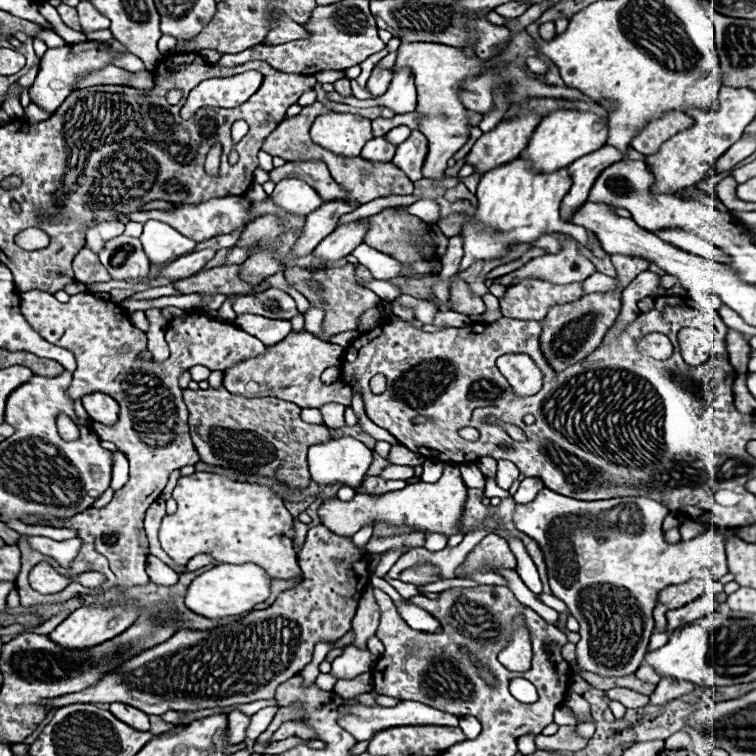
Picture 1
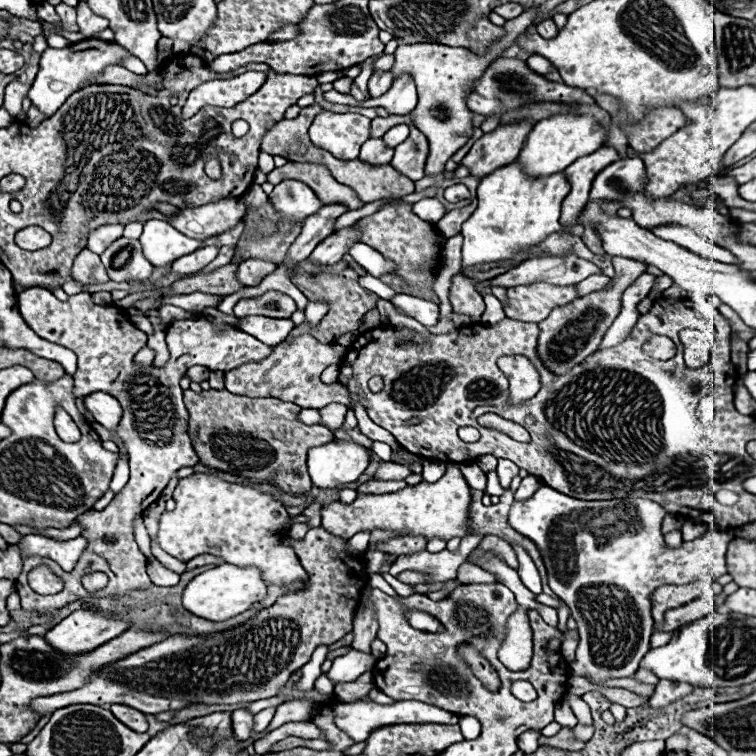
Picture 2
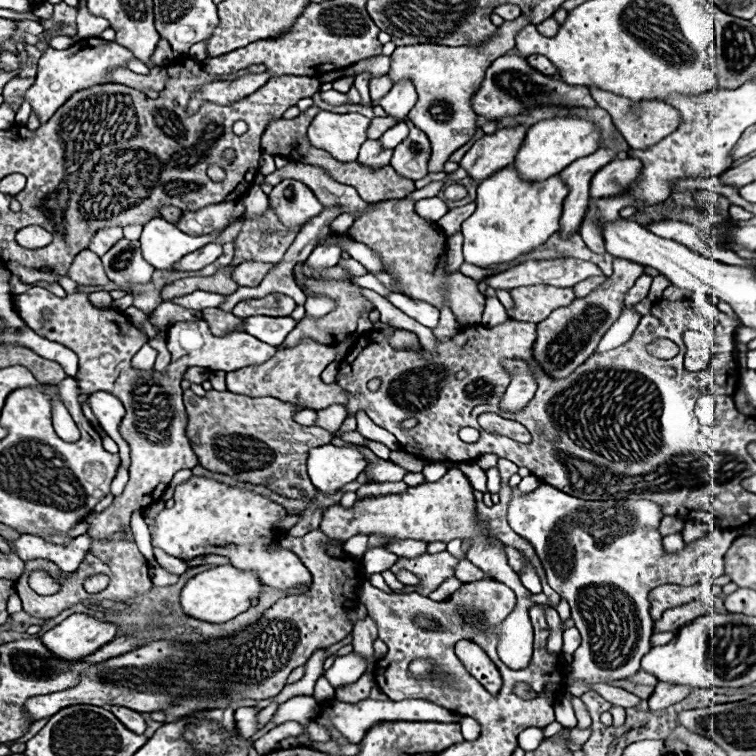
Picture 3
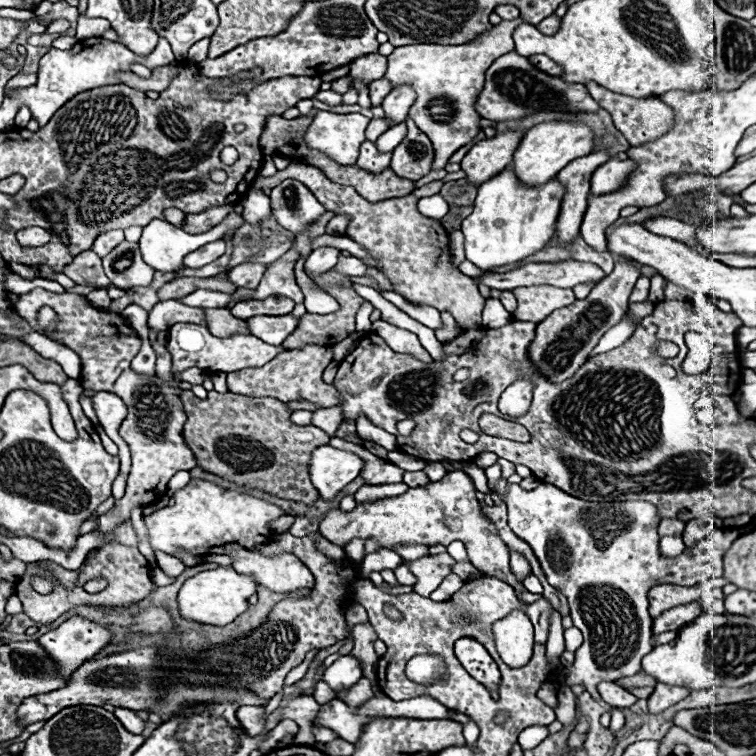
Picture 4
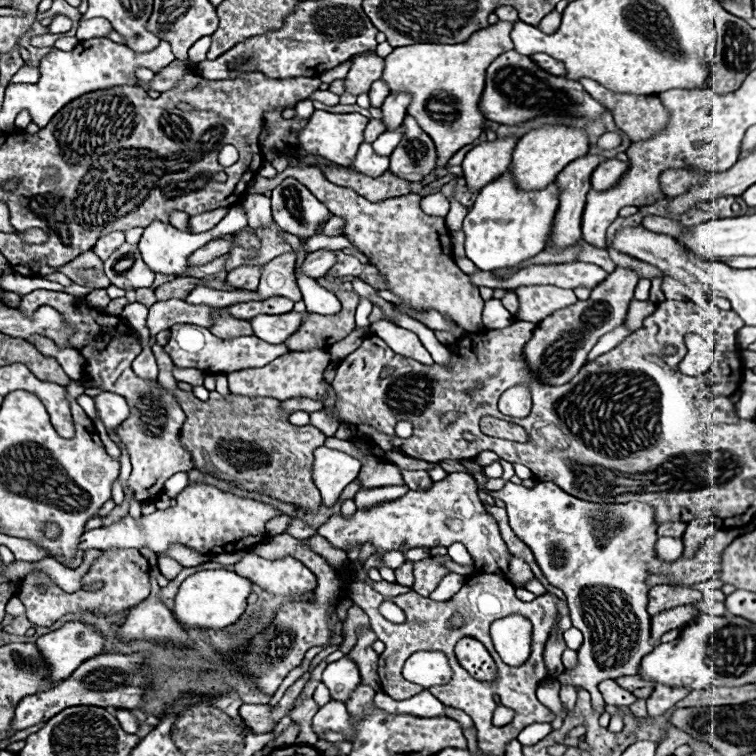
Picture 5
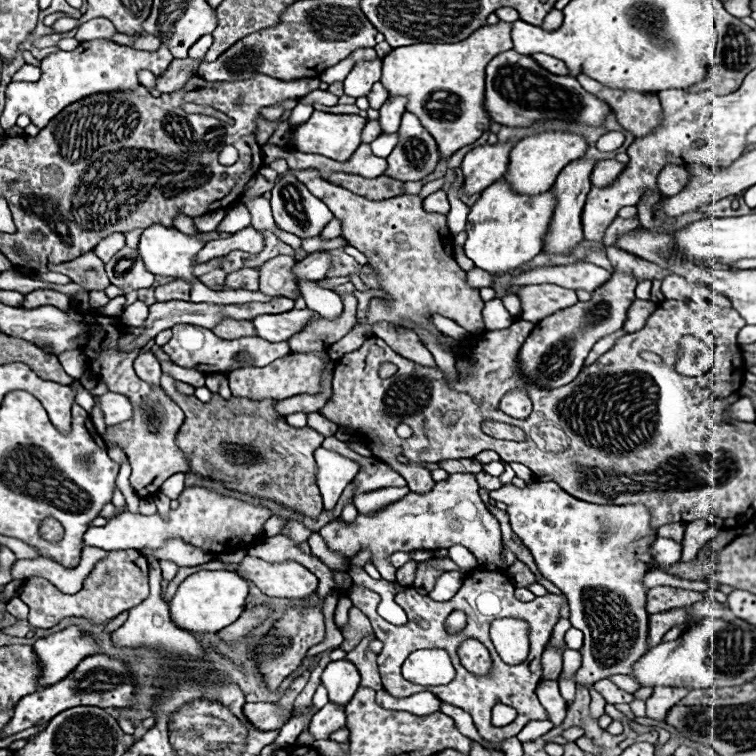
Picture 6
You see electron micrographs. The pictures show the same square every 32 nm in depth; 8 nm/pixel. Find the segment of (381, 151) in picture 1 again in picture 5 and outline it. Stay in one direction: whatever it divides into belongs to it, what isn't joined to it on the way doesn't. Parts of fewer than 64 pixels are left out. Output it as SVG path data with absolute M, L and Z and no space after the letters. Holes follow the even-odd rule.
M364 142L360 148L358 148L358 154L354 158L354 162L348 166L350 170L356 170L360 174L368 174L372 178L384 174L388 170L388 156L378 156L374 150L372 150L372 144Z

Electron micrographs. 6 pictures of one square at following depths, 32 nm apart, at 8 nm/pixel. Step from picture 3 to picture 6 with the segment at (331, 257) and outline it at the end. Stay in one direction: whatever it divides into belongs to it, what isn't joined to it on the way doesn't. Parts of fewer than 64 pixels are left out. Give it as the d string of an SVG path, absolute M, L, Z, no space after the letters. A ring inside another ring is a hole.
M326 252L308 254L302 262L292 268L294 282L300 280L322 280L326 278L326 270L330 268L330 256Z

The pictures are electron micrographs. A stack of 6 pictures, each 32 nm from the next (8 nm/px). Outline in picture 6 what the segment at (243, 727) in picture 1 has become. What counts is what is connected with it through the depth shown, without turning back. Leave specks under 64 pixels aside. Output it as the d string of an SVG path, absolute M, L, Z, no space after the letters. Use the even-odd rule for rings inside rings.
M246 702L244 716L260 730L276 730L288 718L292 718L292 708L282 710L278 702Z

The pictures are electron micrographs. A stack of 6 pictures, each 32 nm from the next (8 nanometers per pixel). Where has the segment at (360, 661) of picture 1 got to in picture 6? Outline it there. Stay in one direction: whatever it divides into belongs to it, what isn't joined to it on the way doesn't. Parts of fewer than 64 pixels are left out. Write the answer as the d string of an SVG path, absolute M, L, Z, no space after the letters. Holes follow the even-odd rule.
M348 660L330 662L322 674L322 686L328 690L328 698L336 706L346 706L352 694L358 690L360 674Z

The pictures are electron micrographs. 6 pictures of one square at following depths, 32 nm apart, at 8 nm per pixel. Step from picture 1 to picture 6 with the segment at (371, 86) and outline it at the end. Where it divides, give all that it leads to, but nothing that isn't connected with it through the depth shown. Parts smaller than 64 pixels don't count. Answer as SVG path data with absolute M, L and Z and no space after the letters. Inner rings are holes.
M376 82L374 84L374 88L372 88L372 92L368 94L368 100L370 100L370 108L374 108L374 110L380 110L380 106L388 100L388 90L380 84L380 82Z

